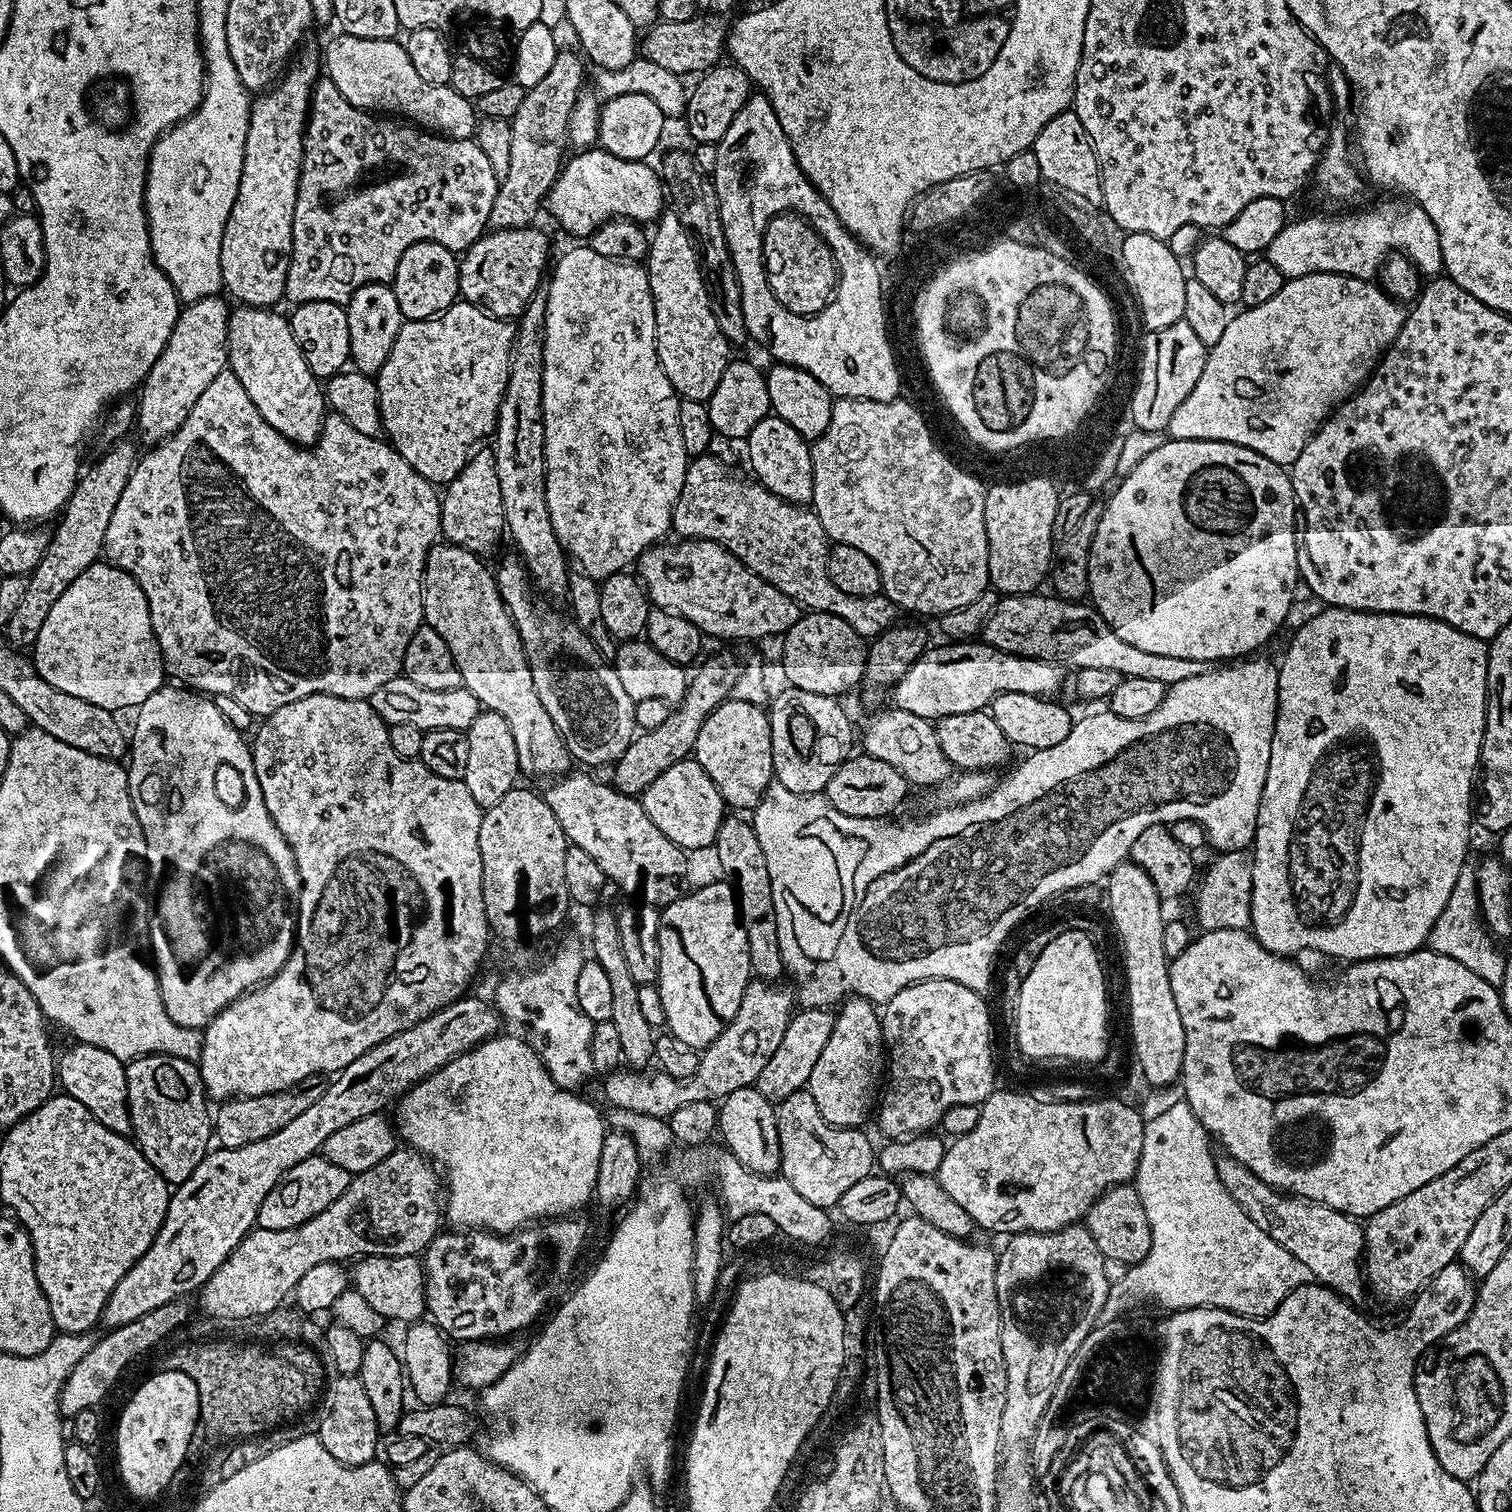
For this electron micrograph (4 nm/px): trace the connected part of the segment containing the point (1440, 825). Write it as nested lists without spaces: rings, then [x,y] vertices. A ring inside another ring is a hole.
[[[1324,606],[1324,607],[1321,607],[1321,608],[1320,608],[1320,609],[1319,609],[1319,610],[1320,610],[1320,611],[1321,611],[1321,612],[1320,612],[1320,613],[1318,613],[1318,614],[1317,614],[1317,616],[1312,616],[1312,617],[1310,617],[1310,618],[1309,618],[1309,620],[1308,620],[1308,621],[1306,621],[1306,622],[1305,622],[1305,624],[1304,624],[1304,625],[1302,625],[1302,626],[1301,626],[1301,628],[1300,628],[1300,629],[1298,629],[1298,630],[1297,630],[1297,632],[1296,632],[1296,633],[1294,633],[1294,634],[1293,634],[1293,636],[1292,636],[1292,641],[1290,641],[1290,642],[1289,642],[1289,644],[1288,644],[1288,649],[1286,649],[1286,650],[1285,650],[1285,652],[1284,652],[1284,661],[1282,661],[1282,662],[1280,662],[1280,661],[1279,661],[1279,664],[1278,664],[1278,667],[1279,667],[1279,670],[1280,670],[1280,673],[1279,673],[1279,674],[1278,674],[1278,702],[1277,702],[1277,703],[1276,703],[1276,725],[1275,725],[1275,726],[1274,726],[1274,734],[1273,734],[1273,735],[1272,735],[1272,741],[1271,741],[1271,742],[1270,742],[1270,762],[1269,762],[1269,763],[1268,763],[1268,764],[1267,764],[1267,766],[1266,766],[1266,767],[1265,767],[1265,769],[1264,769],[1264,789],[1263,789],[1263,790],[1262,790],[1262,794],[1261,794],[1261,795],[1260,795],[1260,797],[1258,797],[1258,803],[1257,803],[1257,806],[1256,806],[1256,834],[1255,834],[1255,837],[1254,837],[1254,844],[1255,844],[1255,843],[1256,843],[1256,849],[1254,849],[1254,850],[1253,850],[1253,849],[1251,849],[1251,852],[1250,852],[1250,855],[1251,855],[1251,858],[1252,858],[1252,873],[1253,873],[1253,874],[1254,874],[1254,890],[1253,890],[1253,891],[1252,891],[1252,922],[1251,922],[1251,925],[1250,925],[1250,931],[1251,931],[1251,933],[1252,933],[1252,935],[1253,935],[1253,936],[1255,936],[1255,937],[1256,937],[1256,940],[1257,940],[1257,942],[1259,942],[1259,943],[1260,943],[1260,944],[1261,944],[1261,946],[1262,946],[1262,947],[1263,947],[1263,948],[1265,948],[1265,949],[1266,949],[1266,950],[1270,950],[1270,951],[1271,951],[1271,952],[1277,952],[1277,954],[1279,954],[1279,955],[1280,955],[1280,956],[1286,956],[1286,957],[1289,957],[1289,958],[1292,958],[1292,957],[1295,957],[1295,956],[1296,956],[1296,955],[1297,955],[1297,954],[1296,954],[1296,953],[1295,953],[1295,952],[1321,952],[1321,954],[1322,954],[1322,955],[1324,955],[1324,956],[1337,956],[1337,958],[1338,958],[1338,959],[1340,959],[1340,960],[1344,960],[1344,961],[1343,961],[1343,962],[1351,962],[1351,961],[1354,961],[1354,960],[1373,960],[1373,959],[1374,959],[1374,958],[1378,958],[1378,957],[1379,957],[1379,956],[1405,956],[1405,955],[1406,955],[1406,954],[1410,954],[1410,953],[1411,953],[1411,952],[1416,952],[1416,951],[1418,951],[1418,950],[1419,950],[1419,948],[1422,948],[1422,947],[1425,947],[1425,945],[1427,945],[1427,943],[1428,943],[1428,935],[1429,935],[1429,934],[1430,934],[1430,930],[1431,930],[1431,929],[1432,929],[1432,927],[1433,927],[1433,926],[1434,926],[1434,922],[1438,922],[1438,914],[1442,914],[1442,910],[1443,910],[1443,909],[1444,909],[1444,907],[1445,907],[1445,906],[1446,906],[1446,902],[1447,902],[1447,901],[1448,901],[1448,899],[1449,899],[1449,898],[1450,898],[1450,890],[1454,890],[1454,882],[1455,882],[1455,881],[1456,881],[1456,879],[1457,879],[1457,878],[1458,878],[1458,874],[1459,874],[1459,873],[1460,873],[1460,871],[1461,871],[1461,870],[1462,870],[1462,866],[1463,866],[1463,865],[1464,865],[1464,863],[1465,863],[1465,862],[1466,862],[1466,857],[1467,857],[1467,856],[1464,856],[1464,855],[1466,855],[1466,854],[1467,854],[1467,852],[1468,852],[1468,827],[1470,827],[1470,826],[1471,826],[1471,824],[1474,824],[1474,777],[1475,777],[1475,776],[1476,776],[1476,775],[1477,775],[1477,772],[1478,772],[1478,765],[1479,765],[1479,762],[1480,762],[1480,747],[1481,747],[1481,746],[1482,746],[1482,742],[1483,742],[1483,741],[1484,741],[1484,713],[1485,713],[1485,711],[1486,711],[1486,709],[1487,709],[1487,707],[1488,707],[1488,644],[1487,644],[1487,643],[1485,643],[1485,641],[1482,641],[1482,640],[1479,640],[1479,639],[1478,639],[1478,638],[1474,638],[1474,637],[1473,637],[1473,636],[1471,636],[1471,635],[1470,635],[1470,634],[1466,634],[1466,633],[1465,633],[1465,632],[1463,632],[1463,631],[1462,631],[1462,630],[1458,630],[1458,629],[1457,629],[1457,628],[1455,628],[1455,627],[1454,627],[1454,626],[1450,626],[1450,625],[1449,625],[1449,624],[1447,624],[1447,623],[1446,623],[1446,622],[1442,622],[1442,621],[1441,621],[1441,620],[1435,620],[1435,619],[1434,619],[1434,618],[1430,618],[1430,617],[1429,617],[1429,616],[1411,616],[1411,615],[1410,615],[1410,614],[1386,614],[1386,613],[1385,613],[1385,612],[1359,612],[1359,611],[1358,611],[1358,610],[1350,610],[1350,609],[1349,609],[1349,608],[1329,608],[1329,607],[1327,607],[1327,606]]]

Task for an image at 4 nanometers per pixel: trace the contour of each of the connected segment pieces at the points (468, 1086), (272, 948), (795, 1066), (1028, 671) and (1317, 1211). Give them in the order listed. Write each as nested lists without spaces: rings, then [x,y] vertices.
[[[497,1034],[484,1040],[476,1048],[463,1052],[458,1058],[454,1058],[444,1068],[440,1068],[434,1074],[430,1074],[425,1080],[420,1080],[412,1089],[399,1097],[395,1105],[396,1116],[394,1124],[398,1129],[398,1136],[409,1149],[415,1150],[420,1155],[427,1157],[432,1164],[442,1169],[443,1179],[446,1181],[446,1200],[448,1196],[448,1210],[446,1206],[446,1220],[456,1230],[483,1230],[497,1234],[515,1234],[525,1226],[531,1226],[537,1222],[547,1222],[553,1218],[564,1218],[575,1208],[583,1206],[587,1200],[593,1199],[596,1191],[596,1179],[598,1178],[598,1166],[602,1158],[602,1142],[606,1131],[606,1120],[600,1112],[588,1100],[576,1096],[575,1091],[561,1088],[554,1082],[552,1075],[541,1062],[540,1055],[532,1049],[527,1040],[515,1035]]]
[[[162,686],[135,709],[136,725],[133,726],[132,732],[130,728],[130,755],[126,760],[128,789],[134,814],[138,818],[138,826],[142,826],[142,834],[146,838],[146,854],[143,859],[147,867],[149,864],[156,872],[164,872],[168,868],[168,877],[165,878],[164,885],[160,888],[160,897],[156,900],[156,913],[153,914],[152,920],[150,916],[150,927],[146,932],[147,943],[148,940],[152,943],[150,960],[160,983],[162,1002],[166,1006],[166,1014],[170,1014],[170,1018],[178,1026],[203,1030],[226,1005],[243,996],[245,992],[259,988],[271,976],[278,974],[278,970],[282,970],[286,958],[292,953],[296,939],[300,875],[286,838],[282,838],[282,832],[278,830],[278,826],[274,826],[274,820],[266,810],[266,802],[258,786],[258,774],[254,774],[249,741],[243,740],[245,737],[242,732],[228,724],[212,698],[184,686],[168,687]]]
[[[804,1008],[793,1015],[786,1026],[786,1034],[782,1034],[782,1042],[778,1042],[778,1050],[770,1054],[770,1062],[762,1066],[762,1074],[758,1074],[754,1085],[773,1106],[807,1085],[826,1042],[830,1042],[835,1022],[835,1015],[828,1008]]]
[[[943,642],[935,648],[929,647],[912,663],[890,689],[891,703],[895,707],[906,710],[910,714],[918,714],[918,718],[926,718],[938,722],[950,714],[970,714],[983,712],[991,705],[992,699],[998,694],[1034,694],[1045,698],[1055,697],[1060,687],[1065,687],[1065,669],[1048,660],[1035,660],[1018,654],[1010,654],[998,650],[983,642]]]
[[[1227,1154],[1216,1156],[1216,1169],[1230,1198],[1234,1198],[1234,1202],[1238,1202],[1245,1214],[1255,1224],[1262,1226],[1262,1230],[1266,1230],[1274,1242],[1290,1250],[1298,1262],[1303,1262],[1310,1269],[1312,1277],[1325,1288],[1340,1293],[1349,1302],[1356,1302],[1366,1292],[1366,1277],[1362,1271],[1364,1230],[1359,1219],[1325,1204],[1280,1192]]]

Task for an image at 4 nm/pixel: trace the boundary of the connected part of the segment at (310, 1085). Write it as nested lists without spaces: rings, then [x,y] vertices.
[[[311,1076],[302,1081],[299,1086],[288,1088],[284,1092],[275,1092],[265,1096],[237,1096],[223,1101],[217,1107],[220,1109],[215,1109],[214,1112],[214,1136],[219,1147],[246,1146],[247,1143],[257,1142],[258,1139],[267,1138],[276,1131],[282,1130],[323,1094],[325,1083],[324,1076]]]

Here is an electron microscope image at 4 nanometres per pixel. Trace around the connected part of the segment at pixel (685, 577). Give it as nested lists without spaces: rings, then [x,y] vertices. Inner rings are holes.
[[[681,539],[680,544],[668,544],[669,542],[657,542],[651,548],[645,550],[638,561],[638,575],[643,583],[644,589],[648,591],[648,599],[652,601],[655,607],[678,614],[682,618],[686,618],[690,622],[694,622],[694,626],[698,626],[698,630],[705,637],[717,636],[720,640],[764,640],[767,636],[783,637],[784,633],[790,630],[790,626],[794,626],[794,622],[798,622],[798,618],[802,615],[802,609],[795,600],[791,600],[786,594],[782,594],[782,590],[778,590],[774,586],[770,586],[758,574],[750,571],[743,562],[730,550],[726,550],[718,542],[713,540],[685,540]]]

